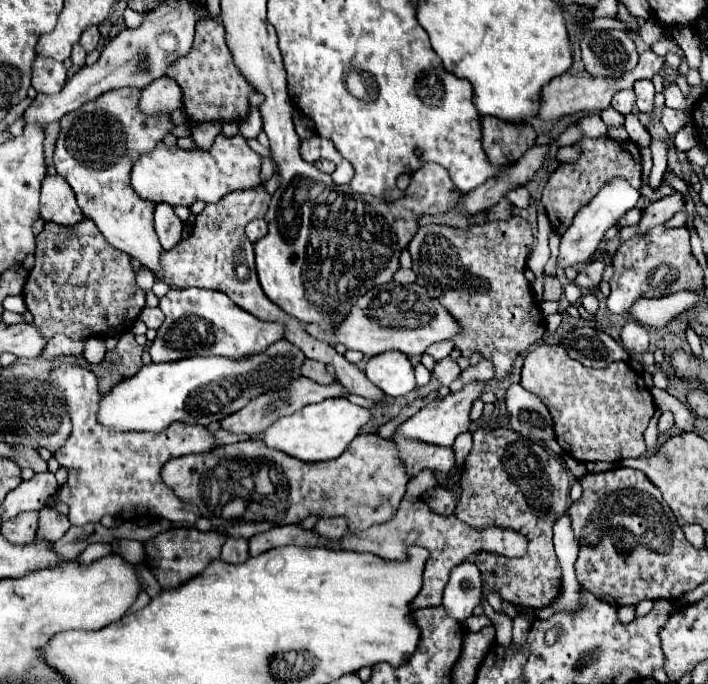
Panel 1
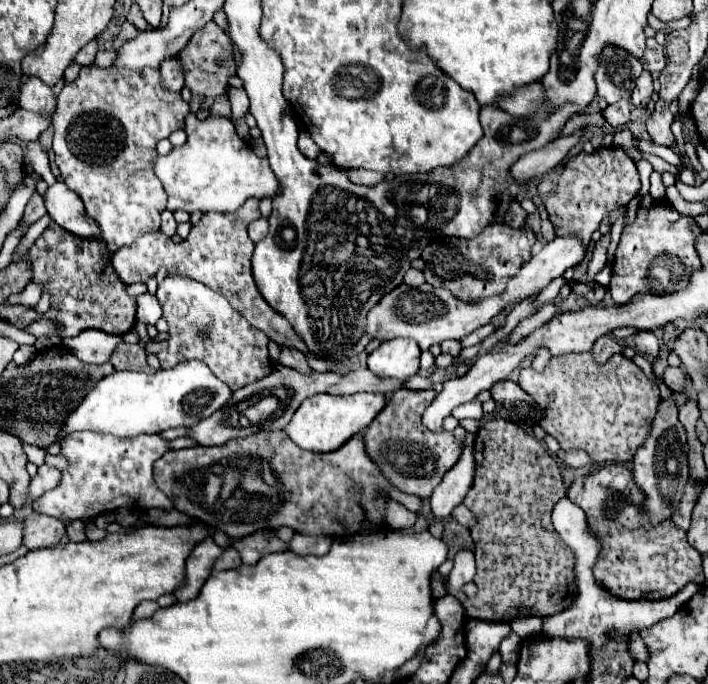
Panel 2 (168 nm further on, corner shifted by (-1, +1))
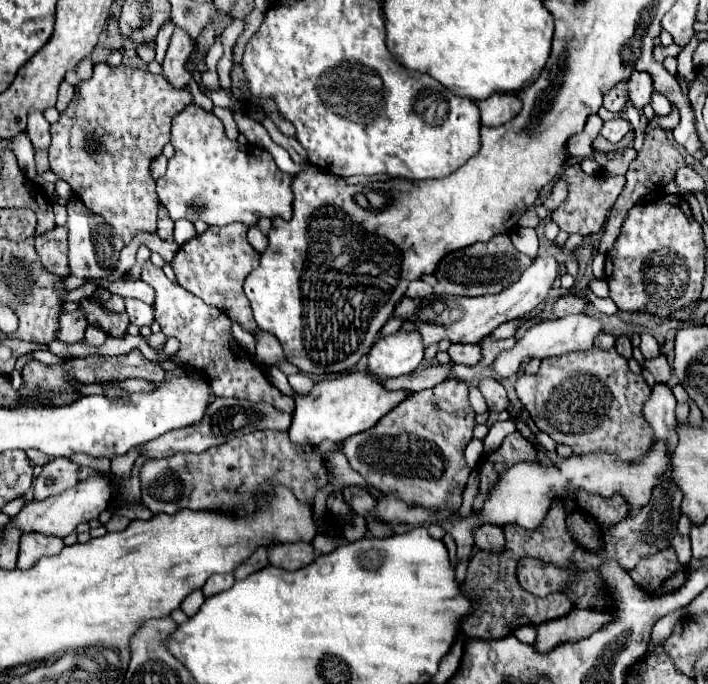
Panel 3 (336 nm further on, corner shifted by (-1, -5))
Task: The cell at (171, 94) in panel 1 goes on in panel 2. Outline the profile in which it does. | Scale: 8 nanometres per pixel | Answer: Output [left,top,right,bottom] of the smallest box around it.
[159,58,185,92]

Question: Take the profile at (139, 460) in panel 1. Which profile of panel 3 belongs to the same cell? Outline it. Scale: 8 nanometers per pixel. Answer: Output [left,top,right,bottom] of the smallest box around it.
[11,476,111,538]

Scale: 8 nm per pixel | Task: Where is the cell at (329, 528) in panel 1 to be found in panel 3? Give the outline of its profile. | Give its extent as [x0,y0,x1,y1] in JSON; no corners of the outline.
[269,542,315,570]

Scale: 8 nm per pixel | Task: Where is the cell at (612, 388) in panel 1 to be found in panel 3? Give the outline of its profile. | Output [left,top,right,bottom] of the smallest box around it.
[515,348,653,462]

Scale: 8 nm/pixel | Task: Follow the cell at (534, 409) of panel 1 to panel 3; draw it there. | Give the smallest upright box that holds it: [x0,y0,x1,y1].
[477,378,509,412]

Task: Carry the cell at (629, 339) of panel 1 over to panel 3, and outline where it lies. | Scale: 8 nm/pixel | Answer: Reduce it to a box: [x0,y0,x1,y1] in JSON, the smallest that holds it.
[641,332,661,360]

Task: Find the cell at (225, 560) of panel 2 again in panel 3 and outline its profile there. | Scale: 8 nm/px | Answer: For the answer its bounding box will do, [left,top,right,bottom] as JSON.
[201,574,235,598]

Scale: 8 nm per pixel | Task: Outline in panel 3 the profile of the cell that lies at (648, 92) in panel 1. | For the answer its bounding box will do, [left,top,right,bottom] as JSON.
[629,72,653,110]

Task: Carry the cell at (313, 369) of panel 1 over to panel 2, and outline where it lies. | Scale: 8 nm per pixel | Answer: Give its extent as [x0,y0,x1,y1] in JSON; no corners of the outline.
[279,348,313,374]

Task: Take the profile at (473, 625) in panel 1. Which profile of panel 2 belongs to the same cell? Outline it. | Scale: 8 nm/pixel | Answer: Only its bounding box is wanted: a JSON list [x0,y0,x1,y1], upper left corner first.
[499,631,522,664]

